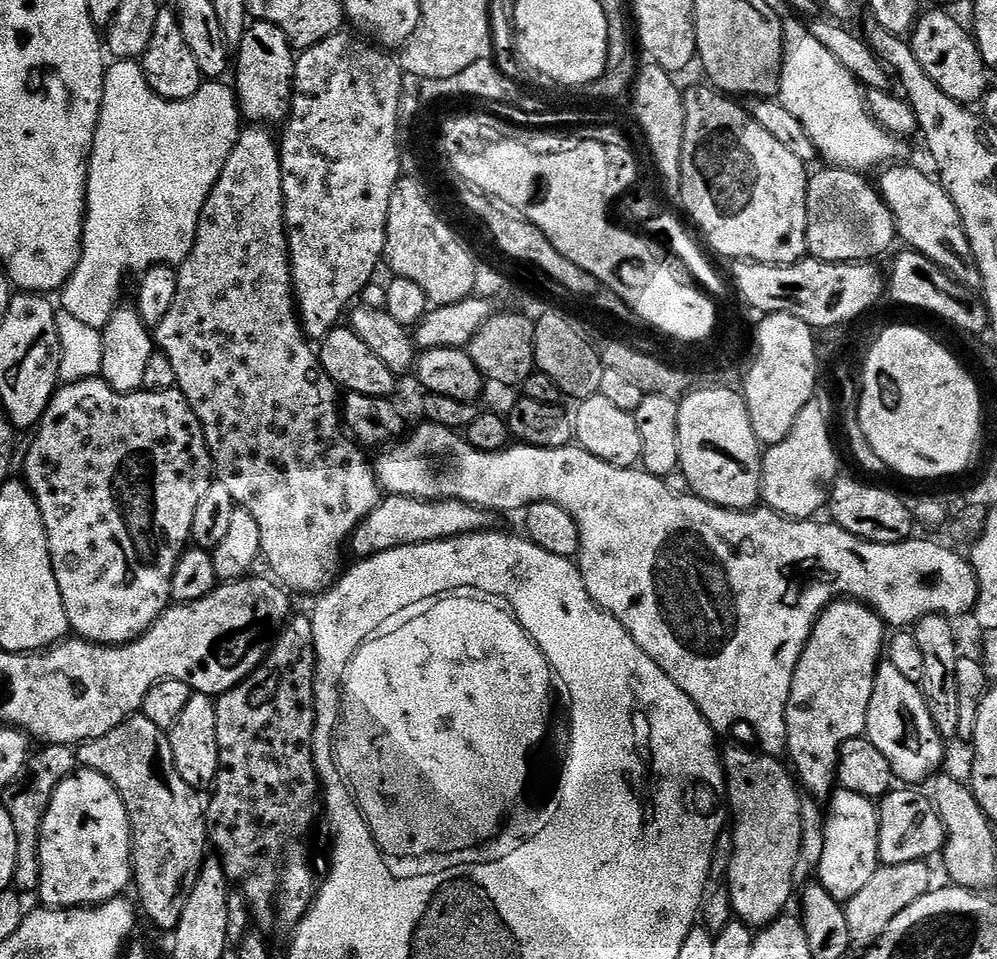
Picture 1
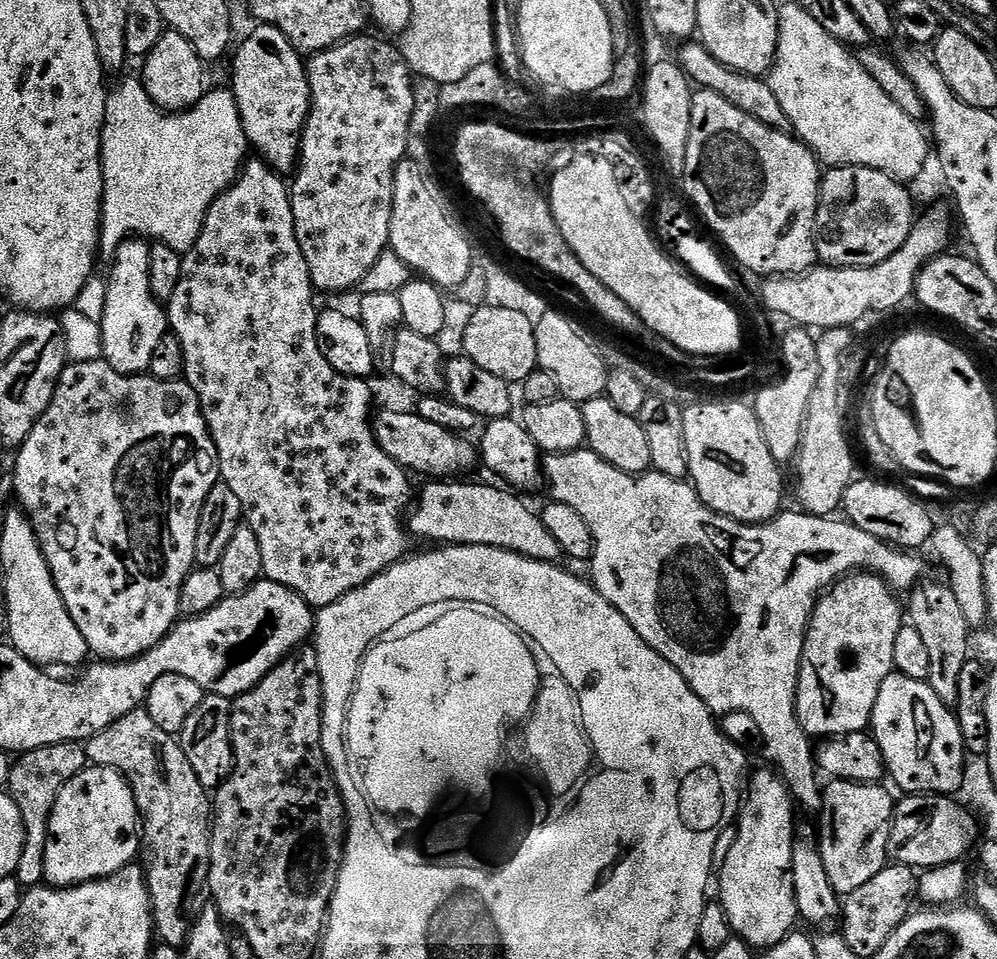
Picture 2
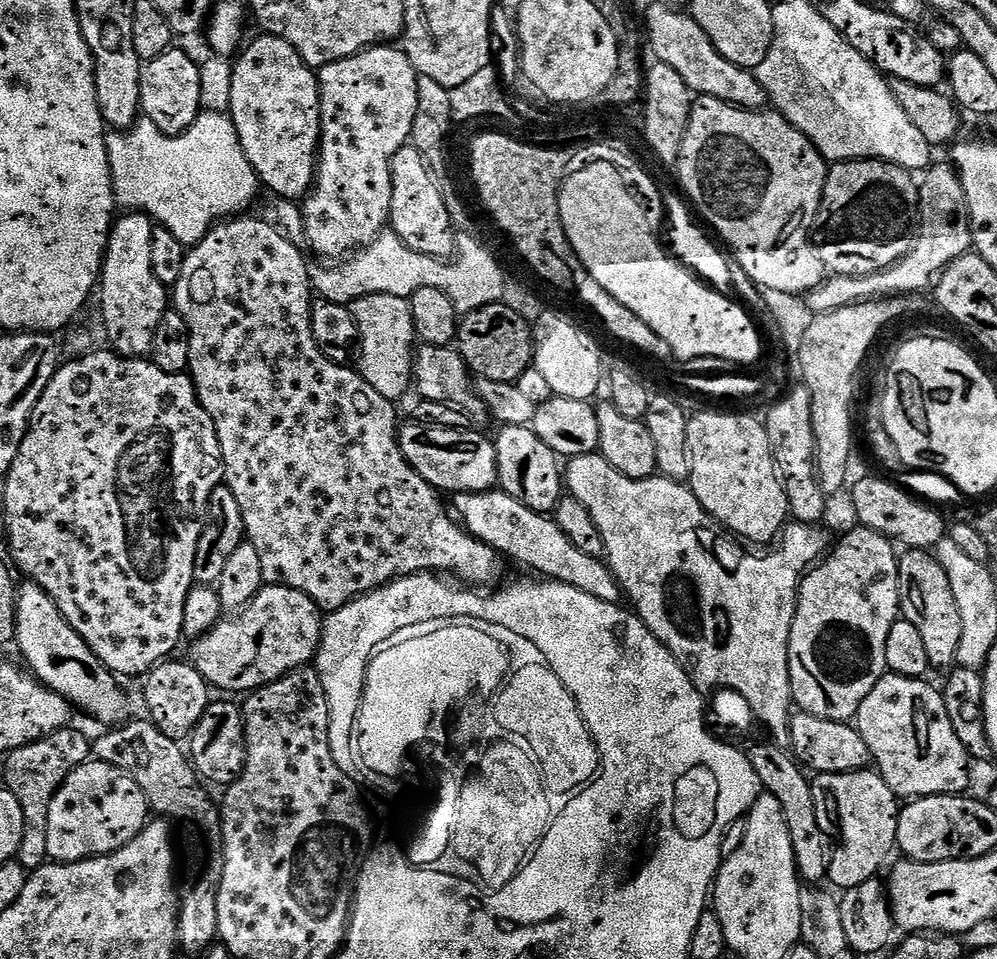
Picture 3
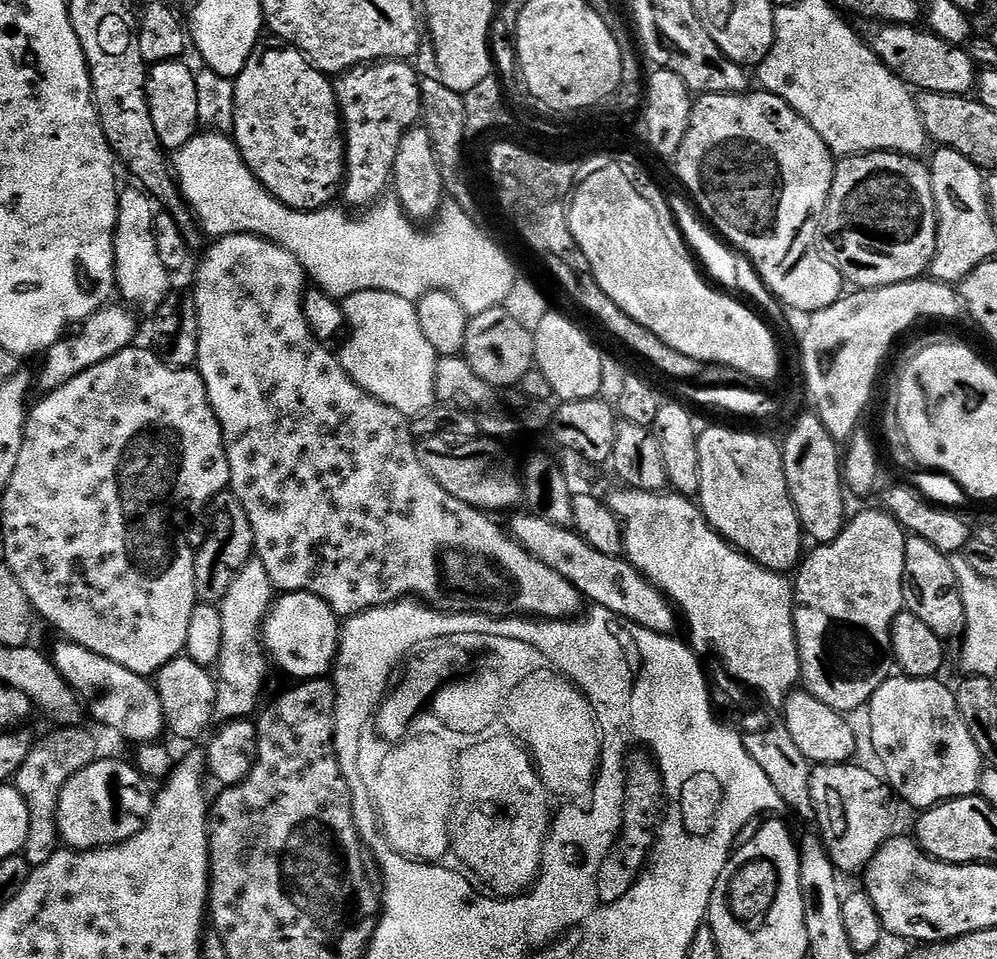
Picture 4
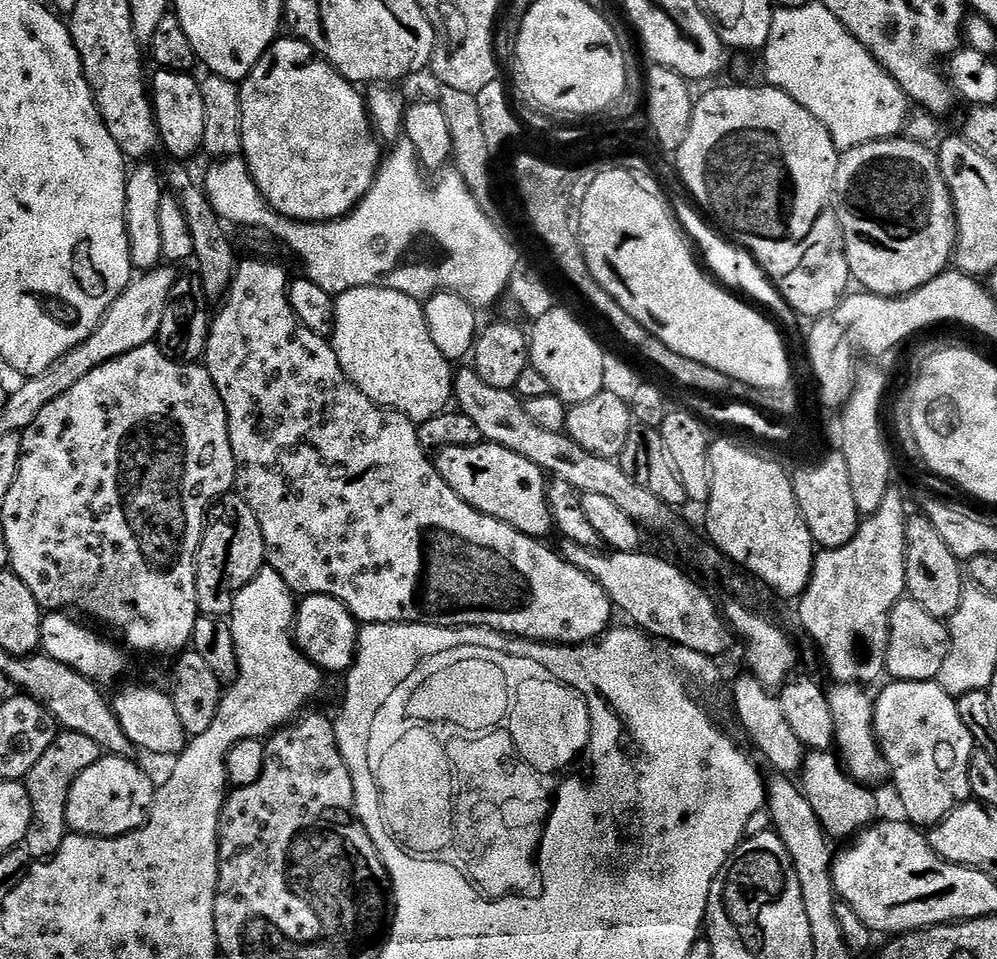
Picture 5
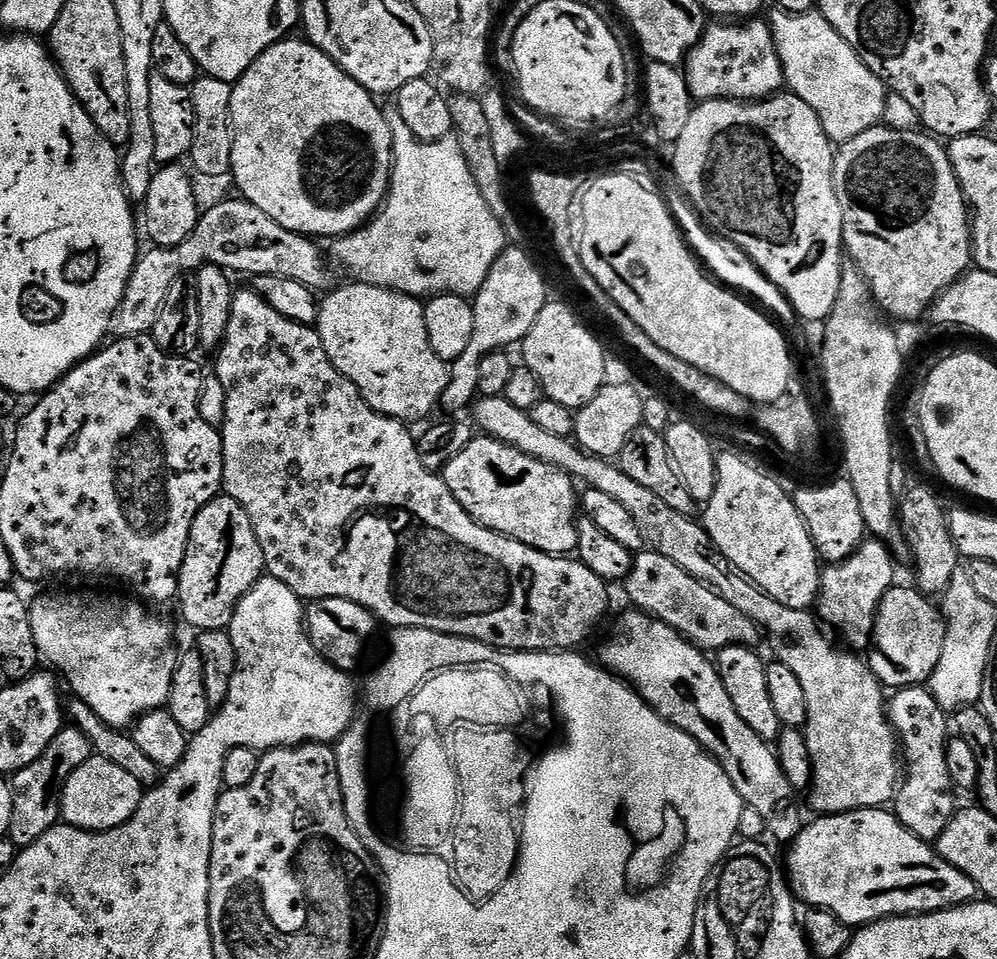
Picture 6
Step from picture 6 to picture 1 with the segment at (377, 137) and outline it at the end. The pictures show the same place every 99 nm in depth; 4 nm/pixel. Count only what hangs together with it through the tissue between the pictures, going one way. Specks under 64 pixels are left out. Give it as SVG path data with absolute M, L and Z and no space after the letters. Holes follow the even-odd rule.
M264 20L249 23L240 47L234 52L234 91L241 117L256 126L283 125L292 108L292 79L296 73L296 56L286 34Z

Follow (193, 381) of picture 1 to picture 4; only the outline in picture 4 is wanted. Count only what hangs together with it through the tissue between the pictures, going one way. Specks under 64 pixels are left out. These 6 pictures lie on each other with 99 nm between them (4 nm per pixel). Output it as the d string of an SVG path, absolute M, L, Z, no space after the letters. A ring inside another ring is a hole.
M234 234L219 237L208 248L208 257L200 264L196 272L196 289L190 292L195 304L198 326L198 346L195 369L208 388L208 397L214 414L220 420L224 431L224 449L228 451L230 466L231 495L246 510L254 534L255 559L260 560L273 589L281 593L309 592L322 598L335 610L337 616L347 618L357 616L371 608L383 604L392 604L401 598L415 598L438 612L477 612L483 616L515 616L517 618L539 618L555 620L568 618L581 611L582 597L562 574L550 570L546 562L538 562L517 540L512 539L495 524L489 513L472 508L466 502L454 498L422 466L416 453L416 440L412 434L409 417L384 405L376 397L360 388L348 376L335 355L328 353L325 345L319 344L316 335L308 328L304 317L304 294L306 277L303 266L282 246L250 234Z

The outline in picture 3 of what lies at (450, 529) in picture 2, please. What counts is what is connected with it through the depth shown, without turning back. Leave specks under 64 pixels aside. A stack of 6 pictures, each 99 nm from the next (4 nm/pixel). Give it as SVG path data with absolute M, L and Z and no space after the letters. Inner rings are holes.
M493 490L491 492L457 492L456 508L454 504L454 516L459 523L464 525L474 538L486 542L488 546L500 553L501 557L513 560L516 564L521 564L524 568L529 568L529 573L546 580L557 580L566 586L574 586L578 590L583 590L586 594L594 594L594 598L602 598L602 602L620 604L622 593L620 584L614 578L614 574L608 568L604 560L590 558L583 550L578 550L562 530L558 530L555 519L551 515L543 512L530 510L530 506L522 506L518 498L510 498L510 494Z

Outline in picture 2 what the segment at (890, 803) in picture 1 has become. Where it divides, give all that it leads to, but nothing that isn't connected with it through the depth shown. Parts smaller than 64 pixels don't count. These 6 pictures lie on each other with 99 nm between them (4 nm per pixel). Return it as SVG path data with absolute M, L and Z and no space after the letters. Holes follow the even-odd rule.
M908 794L904 801L895 805L892 814L892 829L890 830L890 842L888 843L889 857L897 864L905 864L913 870L927 870L941 868L947 864L955 864L963 861L964 855L976 844L978 838L978 820L975 815L956 798L948 794Z

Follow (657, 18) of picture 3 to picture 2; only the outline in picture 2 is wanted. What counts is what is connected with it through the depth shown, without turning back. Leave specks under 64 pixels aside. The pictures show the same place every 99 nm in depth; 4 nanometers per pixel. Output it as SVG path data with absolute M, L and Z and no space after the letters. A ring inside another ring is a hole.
M684 42L679 45L679 48L679 66L697 89L707 90L726 98L726 102L738 106L738 110L750 114L755 120L760 120L762 126L770 126L779 132L788 132L791 129L790 118L786 118L786 113L782 111L782 106L778 102L774 90L770 90L767 79L744 76L740 72L735 72L732 68L727 68L722 62L718 62L712 57L705 50L703 44L699 42Z

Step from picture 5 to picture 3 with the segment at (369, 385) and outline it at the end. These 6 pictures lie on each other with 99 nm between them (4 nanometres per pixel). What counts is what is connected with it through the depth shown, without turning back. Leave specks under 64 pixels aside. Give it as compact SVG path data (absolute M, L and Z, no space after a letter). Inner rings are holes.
M368 295L350 306L360 332L356 369L363 379L387 400L398 402L413 385L416 327L413 326L411 301L396 295Z

